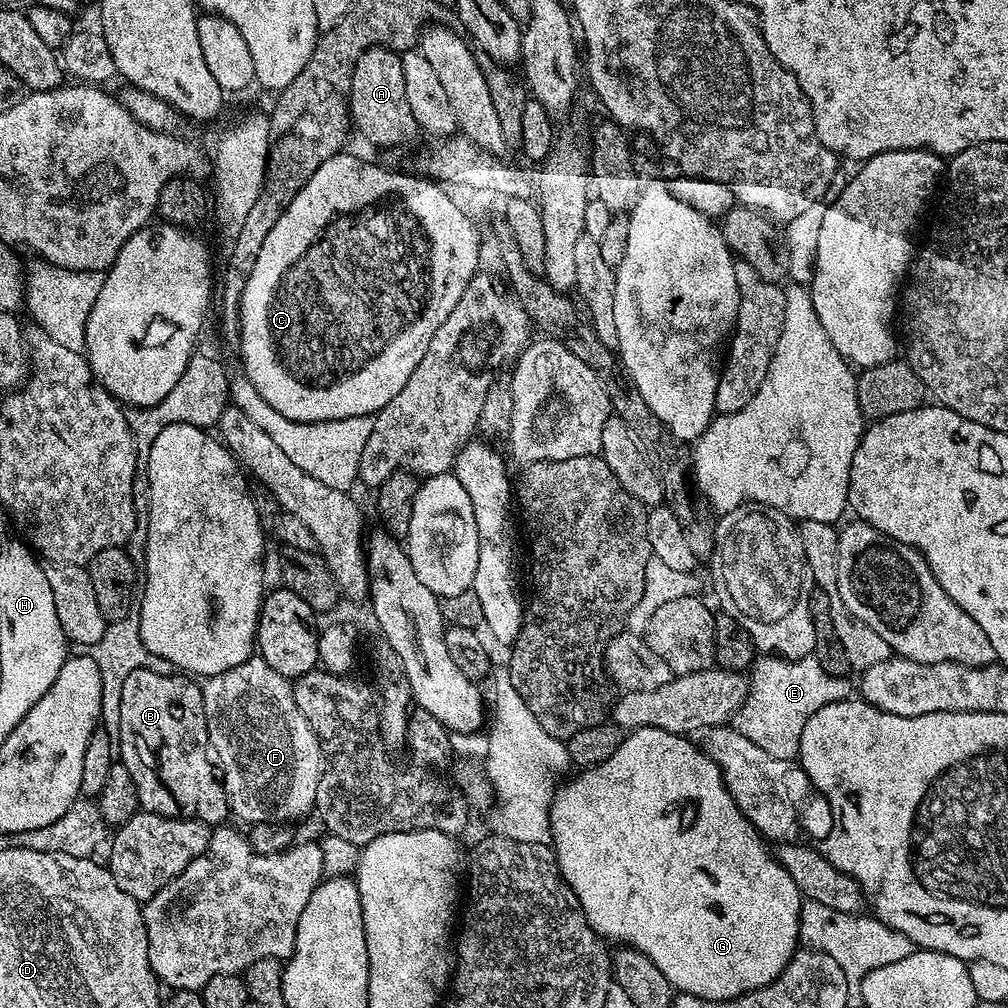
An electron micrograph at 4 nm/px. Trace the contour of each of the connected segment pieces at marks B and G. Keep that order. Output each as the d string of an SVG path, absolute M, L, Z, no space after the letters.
M139 668L126 678L122 686L122 754L118 760L130 770L130 778L134 778L143 811L220 826L227 821L224 819L229 819L230 809L224 785L210 755L204 689L187 675L172 675L176 676L167 676L164 670L155 668Z
M638 728L627 733L622 746L606 762L593 768L577 771L576 777L550 800L548 817L552 839L550 847L556 853L556 864L560 874L580 900L582 910L597 936L620 946L637 948L666 974L676 992L694 994L707 1000L733 1000L747 992L764 988L782 974L798 951L800 939L800 906L802 897L794 878L779 864L764 836L756 831L755 825L744 816L735 804L724 784L719 766L704 752L703 748L692 744L687 735L667 732L657 728Z

